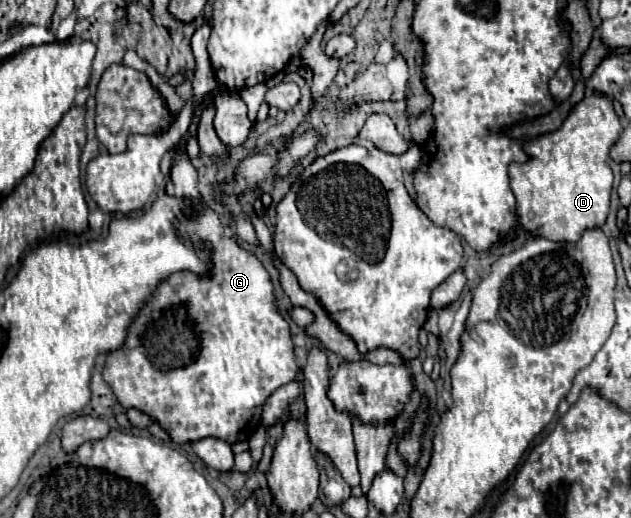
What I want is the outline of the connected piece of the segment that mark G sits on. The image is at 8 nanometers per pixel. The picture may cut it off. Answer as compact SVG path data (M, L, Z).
M179 153L179 157L173 161L165 192L170 196L185 197L199 203L191 213L177 217L175 227L183 239L187 239L195 247L205 247L211 251L213 267L205 275L197 275L191 271L177 271L169 275L165 281L157 285L157 289L151 293L151 299L147 299L145 307L163 309L167 301L191 301L191 309L195 309L195 313L199 313L199 317L207 321L207 345L203 345L201 341L199 357L191 365L179 369L179 373L167 373L167 377L163 377L163 373L155 373L155 369L147 365L147 357L143 357L143 349L139 349L139 341L135 341L135 335L129 333L119 349L107 353L103 379L113 389L113 395L125 409L137 407L147 415L151 415L171 435L173 443L181 445L205 437L215 437L225 443L247 441L261 425L261 407L265 399L279 385L293 381L299 371L295 363L295 347L291 339L289 321L279 313L275 301L275 287L263 263L251 251L241 249L233 237L225 235L219 215L207 205L207 201L203 201L203 195L199 191L197 171L185 153Z

